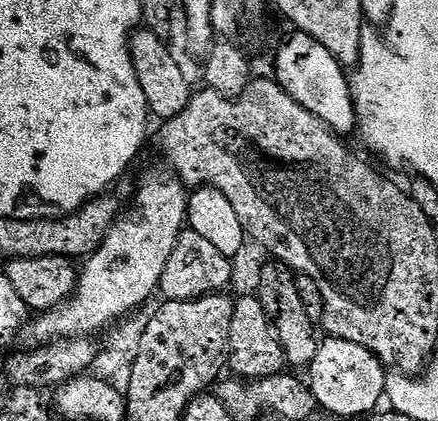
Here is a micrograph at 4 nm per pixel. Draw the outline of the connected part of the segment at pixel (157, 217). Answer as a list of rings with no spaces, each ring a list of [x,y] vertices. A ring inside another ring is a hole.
[[[161,167],[146,174],[136,193],[136,206],[117,220],[106,235],[104,244],[83,262],[84,269],[82,265],[74,296],[63,305],[41,312],[37,316],[40,318],[31,322],[30,330],[32,329],[32,337],[36,340],[35,344],[41,347],[55,341],[64,341],[67,337],[92,337],[99,329],[114,324],[119,317],[134,312],[152,292],[155,294],[160,287],[162,271],[166,271],[166,263],[170,263],[170,255],[174,255],[174,247],[186,228],[189,196],[184,182],[171,169]]]

